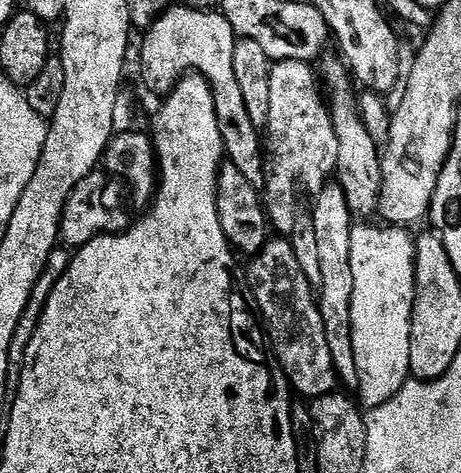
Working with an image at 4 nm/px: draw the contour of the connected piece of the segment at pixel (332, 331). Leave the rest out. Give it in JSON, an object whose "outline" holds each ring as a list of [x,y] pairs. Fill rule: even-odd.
{"outline":[[[337,181],[328,182],[314,196],[315,211],[310,214],[317,236],[321,285],[317,291],[321,321],[325,321],[325,341],[329,341],[329,353],[333,353],[333,365],[338,382],[351,389],[358,388],[357,361],[353,357],[353,333],[351,310],[353,309],[353,264],[349,262],[349,244],[353,241],[353,216],[345,201],[345,193]]]}

